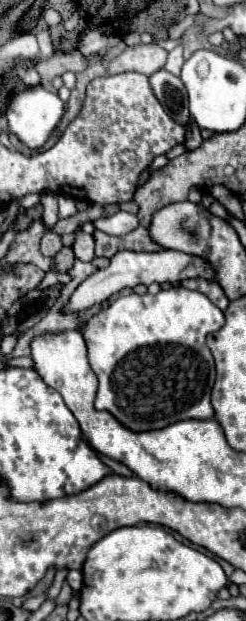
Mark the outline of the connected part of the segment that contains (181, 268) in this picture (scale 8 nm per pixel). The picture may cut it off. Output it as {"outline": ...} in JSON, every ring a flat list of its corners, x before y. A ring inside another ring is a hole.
{"outline":[[164,249,156,253,138,253,138,251,120,251,110,259,110,265,104,269,98,269,94,275,86,277,76,291,68,297,64,305,64,313,84,313,104,301,108,301,112,295,120,293,126,287,136,287,140,283,150,285,150,283,174,283,174,281,184,281,184,279,206,279,210,283,216,283,216,269,198,255,188,255,182,251,174,249]]}

